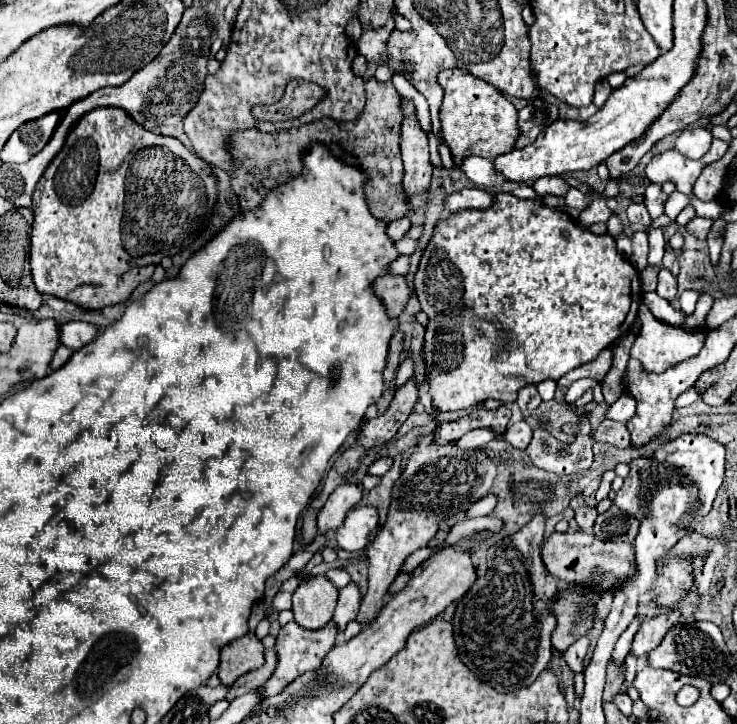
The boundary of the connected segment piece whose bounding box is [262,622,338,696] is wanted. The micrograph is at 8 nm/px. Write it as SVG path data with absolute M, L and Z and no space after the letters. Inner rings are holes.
M288 622L286 626L282 626L280 634L278 634L278 642L276 642L276 652L278 652L278 668L272 674L272 678L262 686L262 694L272 696L272 694L280 694L280 690L284 690L284 686L292 684L300 674L304 672L312 672L318 670L324 656L328 654L328 650L334 646L338 636L336 630L336 622L328 622L326 626L322 626L320 630L304 630L302 626L296 626L296 622Z

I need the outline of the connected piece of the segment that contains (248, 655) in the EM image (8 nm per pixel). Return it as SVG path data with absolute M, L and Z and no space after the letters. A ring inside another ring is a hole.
M248 632L228 646L222 648L222 660L218 676L222 684L234 684L242 674L252 672L264 664L264 644L256 638L254 632Z

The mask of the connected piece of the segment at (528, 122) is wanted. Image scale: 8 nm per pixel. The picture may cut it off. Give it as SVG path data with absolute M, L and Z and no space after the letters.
M552 96L552 102L534 98L532 104L522 108L518 112L518 126L522 130L522 136L516 142L516 148L524 148L536 140L540 132L544 132L552 122L560 118L560 102Z

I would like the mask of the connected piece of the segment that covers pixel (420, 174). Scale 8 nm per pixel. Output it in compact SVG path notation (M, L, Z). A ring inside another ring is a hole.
M412 100L402 102L404 110L404 124L402 124L402 160L404 160L404 178L402 188L408 198L422 194L430 186L432 178L432 164L428 152L428 138L420 128L414 112Z

